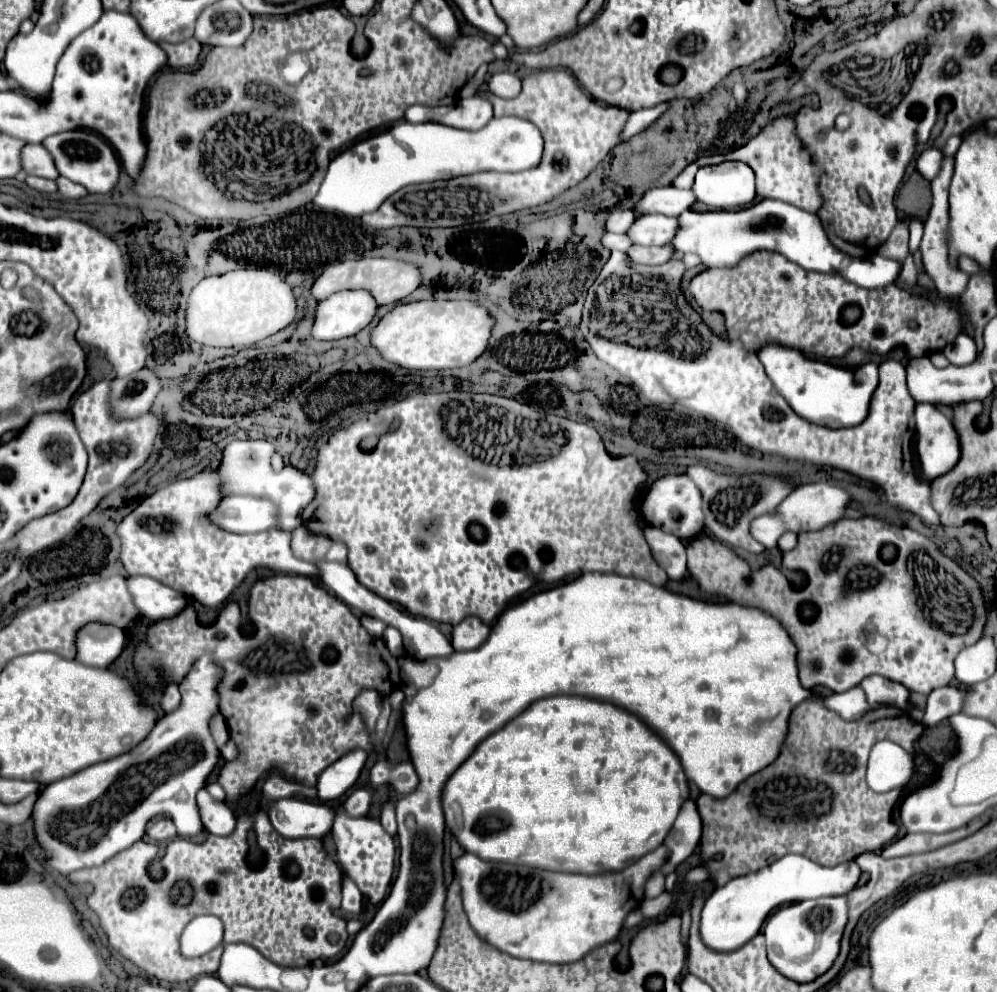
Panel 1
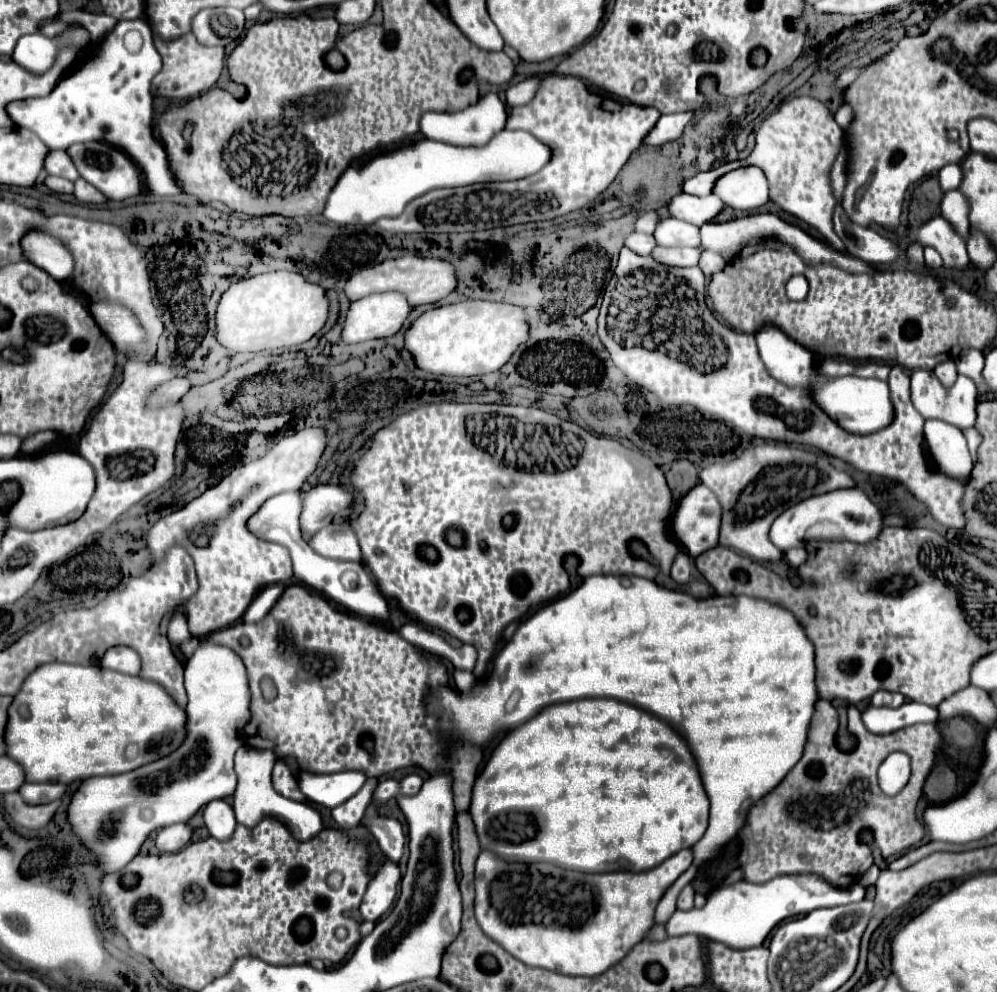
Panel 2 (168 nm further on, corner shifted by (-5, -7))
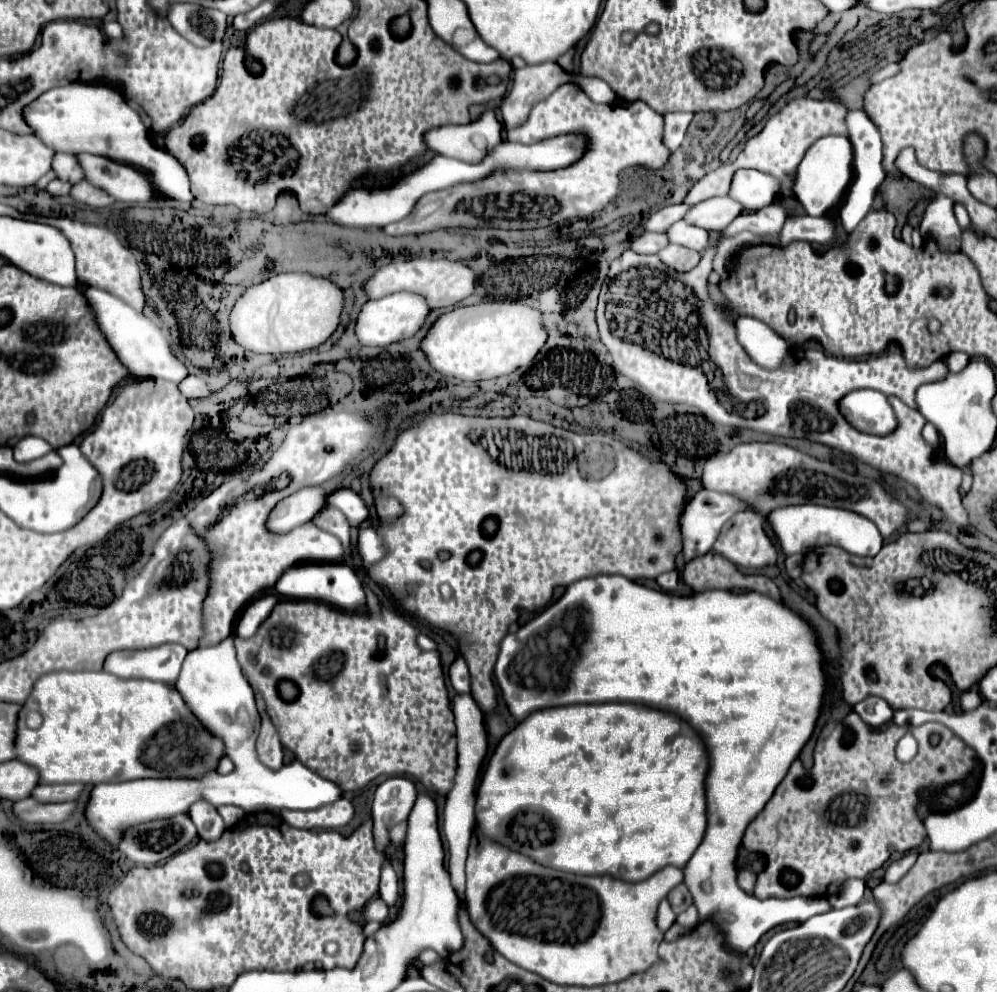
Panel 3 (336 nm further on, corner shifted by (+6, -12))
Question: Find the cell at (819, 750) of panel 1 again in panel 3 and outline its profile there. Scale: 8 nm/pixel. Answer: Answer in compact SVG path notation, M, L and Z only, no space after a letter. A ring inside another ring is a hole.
M858 717L828 721L816 739L812 769L806 771L800 759L796 759L788 769L784 783L776 787L768 805L748 825L742 837L744 849L762 853L766 857L764 871L756 875L754 895L758 899L766 899L772 895L812 897L812 891L816 893L818 883L822 883L822 897L828 897L828 895L834 895L846 879L866 877L870 871L882 867L894 851L906 853L918 847L926 837L924 825L916 815L918 791L924 787L942 789L952 781L966 779L974 767L974 757L976 753L966 743L962 743L962 739L958 739L948 727L940 723L924 723L920 727L898 727L890 723L882 731L874 731ZM846 729L852 729L852 735L854 735L850 745L844 745L842 741ZM906 733L912 733L916 737L918 753L910 763L900 763L894 755L894 747L896 747L896 741ZM932 735L940 735L940 741L936 745L930 743Z

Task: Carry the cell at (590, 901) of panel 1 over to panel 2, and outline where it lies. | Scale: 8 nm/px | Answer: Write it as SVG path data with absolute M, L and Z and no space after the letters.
M481 850L475 864L475 916L481 930L523 964L567 976L599 976L621 962L635 944L647 938L655 926L653 916L657 902L665 890L691 866L691 860L691 850L681 850L649 872L581 874L553 864L505 862L491 850Z

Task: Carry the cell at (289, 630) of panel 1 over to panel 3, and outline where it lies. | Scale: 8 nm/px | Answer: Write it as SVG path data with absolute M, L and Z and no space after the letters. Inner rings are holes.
M280 601L276 603L276 607L272 609L270 617L258 627L256 635L250 639L242 639L242 637L234 637L234 647L238 653L238 663L248 679L248 683L252 685L252 689L256 689L264 701L266 701L266 713L272 721L272 725L276 727L278 735L280 735L280 743L282 747L290 749L294 753L294 757L304 763L308 769L312 769L314 773L318 773L320 777L326 777L334 783L338 783L344 791L356 791L362 789L364 785L368 785L372 779L376 779L378 775L410 775L414 779L420 779L420 783L436 795L448 795L450 787L454 785L454 775L456 775L456 725L454 723L454 715L450 709L450 699L448 699L448 691L446 691L446 683L444 683L444 673L440 667L440 657L436 651L420 651L416 645L416 635L418 631L404 621L402 617L398 617L396 613L388 611L388 619L382 615L372 615L372 613L342 613L334 607L328 607L324 603L316 603L316 601ZM384 635L388 637L388 643L384 645L384 649L380 647L378 637ZM280 679L288 679L292 683L296 683L298 687L298 697L294 701L284 701L278 695L278 681Z

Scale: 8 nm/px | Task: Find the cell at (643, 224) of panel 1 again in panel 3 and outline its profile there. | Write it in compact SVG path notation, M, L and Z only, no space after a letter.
M676 221L672 227L668 227L666 231L668 243L674 245L682 245L694 251L702 251L708 247L708 231L700 229L700 227L692 227L686 221Z

